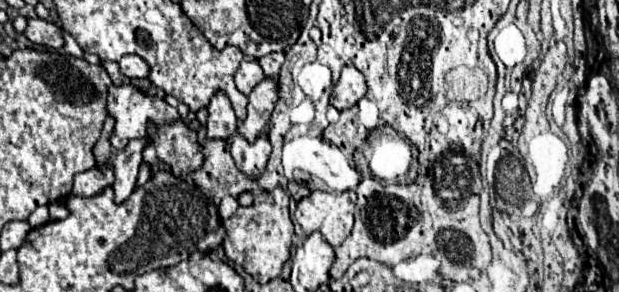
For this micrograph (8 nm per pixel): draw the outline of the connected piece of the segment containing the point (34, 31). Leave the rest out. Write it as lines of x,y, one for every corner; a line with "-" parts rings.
31,18
25,30
25,36
35,42
35,44
43,44
49,48
61,48
65,44
63,40
63,30
51,22
51,20
43,20
43,18

